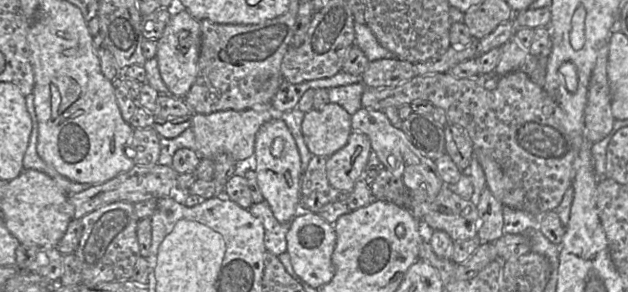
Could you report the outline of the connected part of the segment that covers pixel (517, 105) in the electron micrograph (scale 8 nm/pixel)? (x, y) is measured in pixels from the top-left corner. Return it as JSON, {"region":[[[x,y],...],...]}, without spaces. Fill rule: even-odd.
{"region":[[[518,70],[502,76],[498,86],[491,91],[481,87],[475,79],[455,79],[448,73],[414,76],[409,81],[393,88],[365,88],[361,105],[362,108],[383,112],[387,107],[399,109],[418,99],[428,100],[434,107],[442,108],[445,111],[447,123],[464,128],[474,149],[482,150],[497,162],[513,186],[523,191],[524,210],[535,216],[542,216],[549,211],[554,211],[559,205],[566,190],[572,185],[573,163],[578,155],[583,135],[565,130],[555,117],[557,103],[542,87],[532,82],[526,73]]]}

